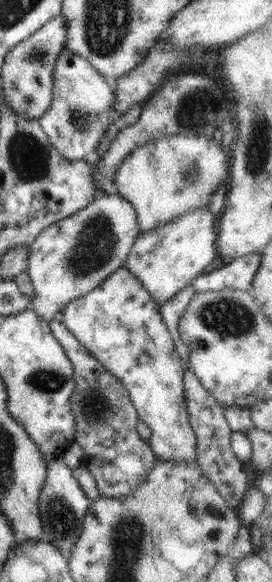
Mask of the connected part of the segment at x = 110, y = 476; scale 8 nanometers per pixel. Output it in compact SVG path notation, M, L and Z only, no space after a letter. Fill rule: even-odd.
M51 320L49 322L52 335L63 347L67 358L73 365L74 393L70 396L71 414L75 419L74 441L82 446L83 457L80 464L93 475L97 490L103 497L122 497L132 493L145 478L145 475L152 469L152 466L159 460L147 441L144 441L137 433L136 424L139 422L137 410L133 407L129 393L125 385L110 372L67 330L62 321Z

